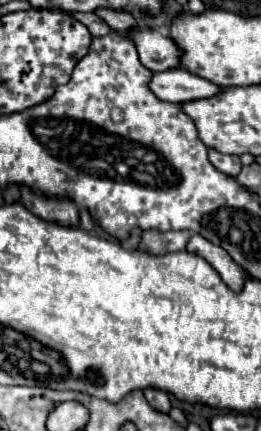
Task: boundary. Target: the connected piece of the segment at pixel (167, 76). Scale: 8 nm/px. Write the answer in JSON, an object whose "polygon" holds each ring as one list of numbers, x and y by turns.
{"polygon":[[173,68,165,72,155,72,149,82,149,90,159,100,183,104,189,100,205,98,205,96,215,96,219,92,219,86,199,76,193,76,183,68]]}

